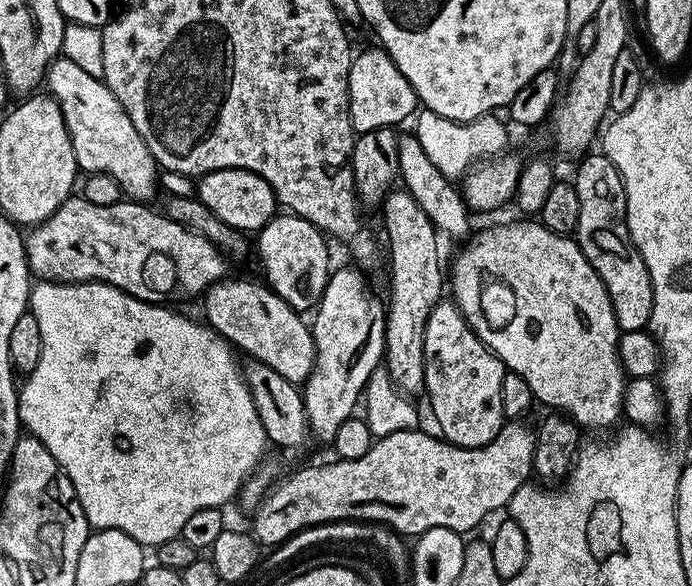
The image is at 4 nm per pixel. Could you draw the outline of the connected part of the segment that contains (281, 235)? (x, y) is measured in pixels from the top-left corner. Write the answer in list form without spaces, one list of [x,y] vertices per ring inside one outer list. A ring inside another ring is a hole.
[[[277,214],[267,226],[260,229],[255,240],[254,252],[260,255],[260,264],[264,267],[263,279],[268,287],[278,293],[291,308],[315,309],[326,290],[326,282],[330,275],[329,241],[325,233],[301,216]]]

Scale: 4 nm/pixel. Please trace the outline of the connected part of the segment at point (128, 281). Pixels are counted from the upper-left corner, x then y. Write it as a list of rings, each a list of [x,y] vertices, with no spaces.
[[[83,195],[69,196],[62,206],[58,206],[58,210],[54,210],[54,214],[50,214],[50,218],[35,225],[27,233],[24,249],[28,255],[29,273],[40,280],[58,280],[62,284],[109,284],[134,298],[147,300],[149,304],[188,300],[196,295],[199,297],[212,284],[225,279],[225,253],[202,234],[174,222],[163,211],[155,212],[148,207],[152,206],[127,198],[121,199],[119,204],[94,206],[94,202],[86,202]]]

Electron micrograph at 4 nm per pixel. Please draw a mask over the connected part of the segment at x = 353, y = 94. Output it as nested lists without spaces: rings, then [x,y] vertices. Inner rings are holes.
[[[373,46],[365,52],[357,51],[353,55],[352,65],[348,71],[348,109],[353,133],[400,126],[408,115],[409,119],[417,111],[417,108],[414,86],[406,82],[406,74],[398,70],[396,63],[383,48]]]

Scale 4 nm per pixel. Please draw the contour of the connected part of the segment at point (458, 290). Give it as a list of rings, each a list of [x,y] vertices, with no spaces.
[[[532,218],[516,219],[520,220],[514,221],[513,224],[500,224],[497,228],[488,228],[485,232],[478,233],[479,231],[477,231],[463,245],[465,248],[457,254],[456,261],[452,264],[452,272],[450,268],[451,299],[460,307],[460,313],[464,315],[466,322],[474,330],[474,334],[478,334],[481,342],[503,362],[508,372],[513,372],[523,378],[526,386],[530,386],[533,397],[539,403],[541,400],[542,403],[549,404],[552,407],[549,409],[567,416],[569,420],[580,425],[581,429],[612,427],[612,429],[615,429],[621,423],[619,420],[622,420],[624,411],[626,373],[620,361],[620,338],[622,333],[618,322],[614,318],[614,306],[610,302],[610,294],[606,294],[606,286],[602,282],[602,278],[598,278],[594,266],[590,266],[590,262],[582,254],[579,244],[576,243],[571,235],[559,236],[558,233],[552,232],[547,228],[545,224],[539,223]]]

